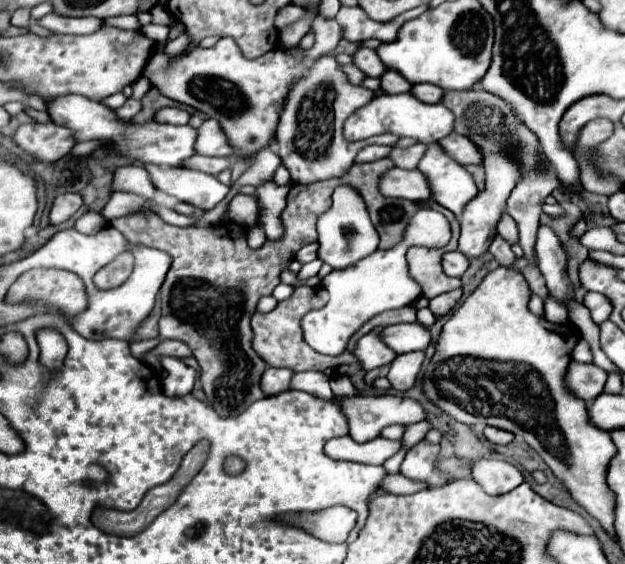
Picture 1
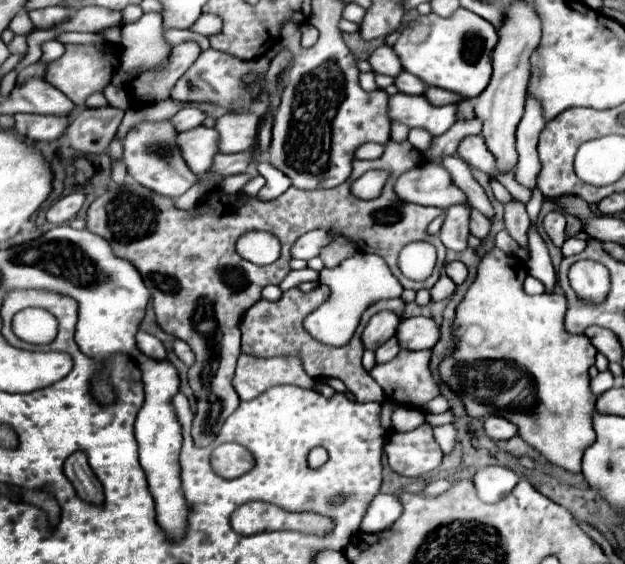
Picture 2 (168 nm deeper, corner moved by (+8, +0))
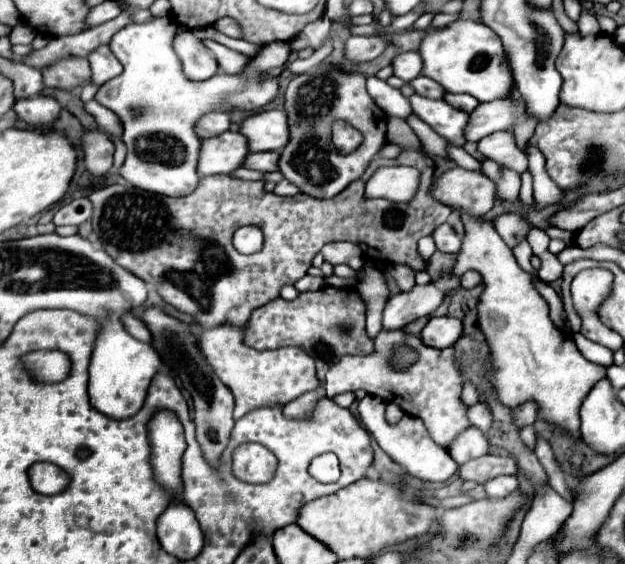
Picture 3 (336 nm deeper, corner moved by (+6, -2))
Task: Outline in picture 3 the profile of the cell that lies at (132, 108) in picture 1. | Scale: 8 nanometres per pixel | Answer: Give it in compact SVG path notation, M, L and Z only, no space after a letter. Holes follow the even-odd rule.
M86 132L84 134L84 164L88 174L100 178L106 176L112 168L114 144L104 132Z

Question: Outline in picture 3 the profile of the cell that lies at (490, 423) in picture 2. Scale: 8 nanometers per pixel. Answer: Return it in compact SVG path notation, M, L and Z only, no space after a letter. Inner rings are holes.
M524 402L522 406L514 408L514 422L516 422L518 428L534 424L536 418L538 418L538 406L536 406L536 402Z

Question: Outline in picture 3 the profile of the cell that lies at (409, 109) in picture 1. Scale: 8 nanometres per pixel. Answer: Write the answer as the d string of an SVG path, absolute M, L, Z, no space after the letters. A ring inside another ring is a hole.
M420 94L410 96L412 100L412 112L418 114L424 122L428 122L440 136L444 136L448 142L456 146L464 146L464 128L468 124L468 114L462 110L452 108L444 100L430 100Z

